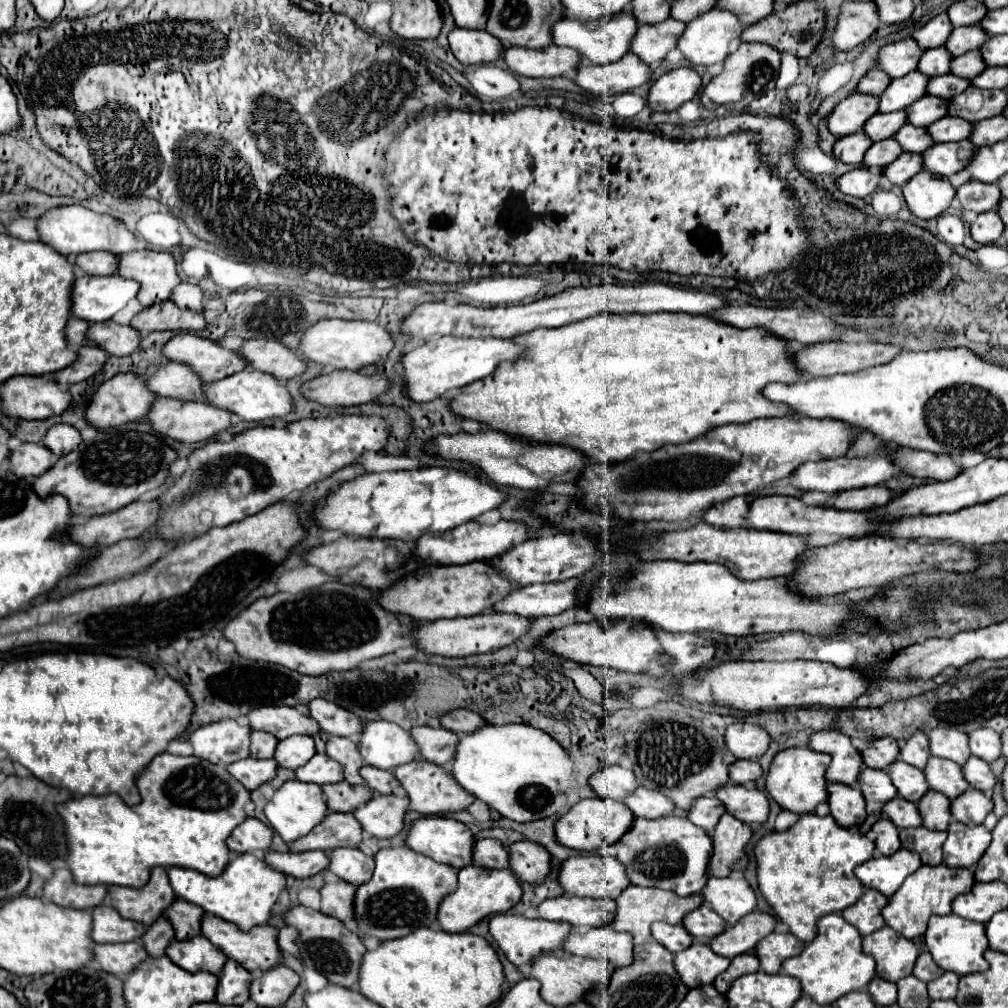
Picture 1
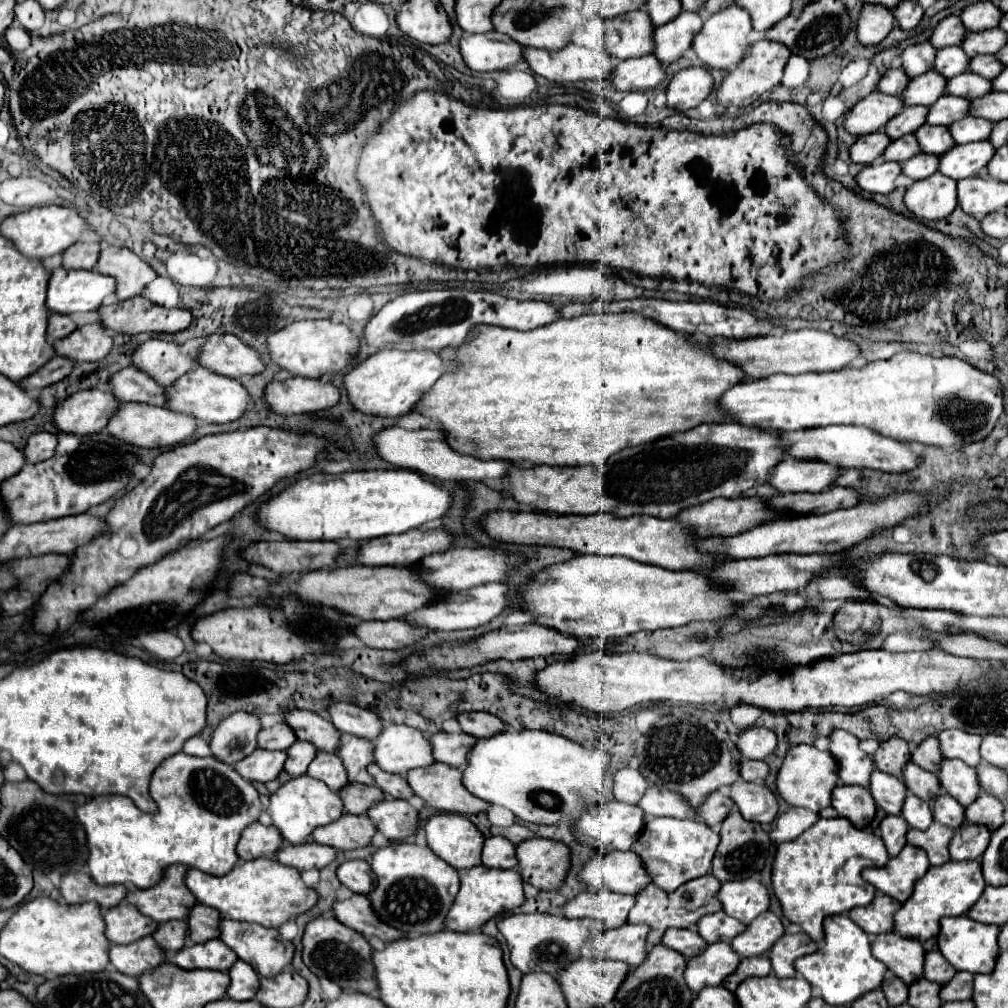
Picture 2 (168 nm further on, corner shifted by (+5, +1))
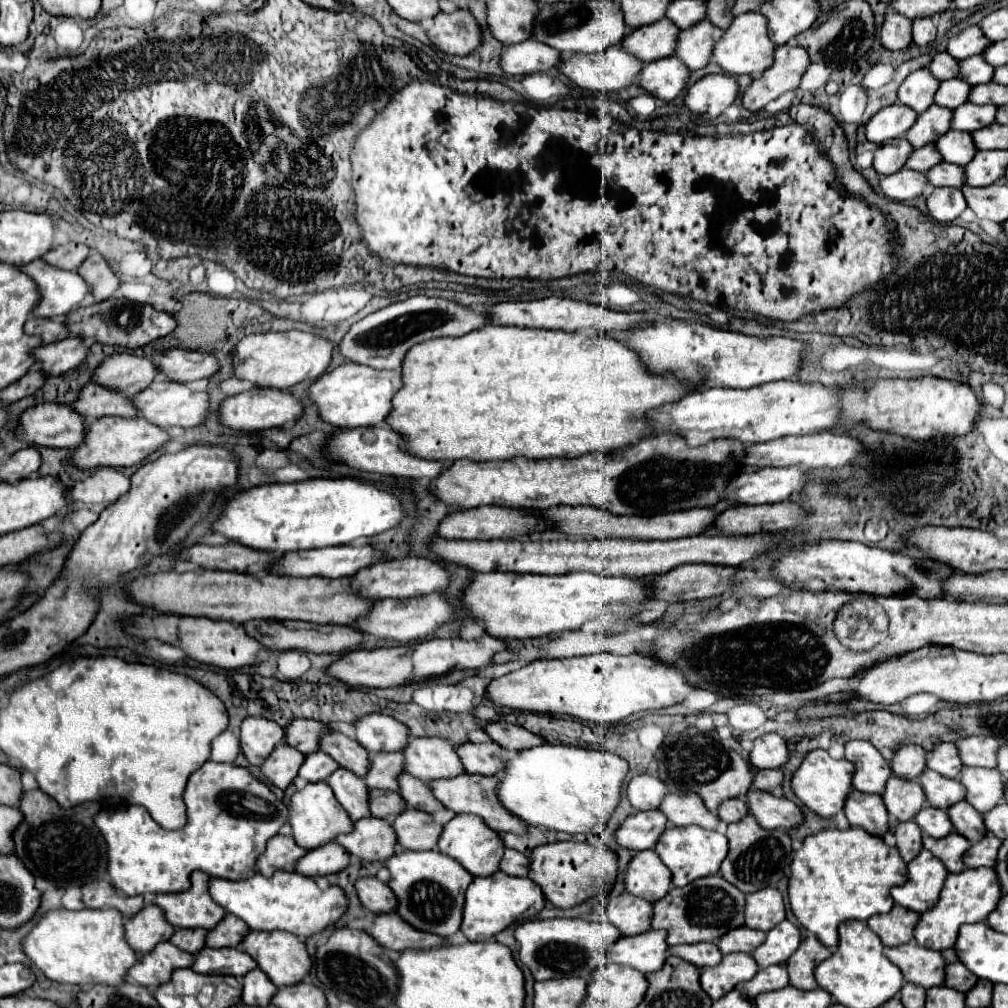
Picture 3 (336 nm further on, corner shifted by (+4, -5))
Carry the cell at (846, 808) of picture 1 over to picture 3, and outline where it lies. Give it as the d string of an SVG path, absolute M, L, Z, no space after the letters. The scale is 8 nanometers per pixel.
M852 790L846 800L844 812L852 826L860 826L872 836L884 836L888 832L888 810L882 796Z

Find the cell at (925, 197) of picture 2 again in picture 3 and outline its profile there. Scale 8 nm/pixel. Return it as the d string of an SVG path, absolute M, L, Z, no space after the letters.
M934 188L928 196L928 210L936 222L952 222L964 208L966 200L958 188Z

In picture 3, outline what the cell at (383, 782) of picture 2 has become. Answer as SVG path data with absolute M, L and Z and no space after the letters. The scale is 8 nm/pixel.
M400 774L398 782L400 782L400 794L406 800L408 808L416 808L416 810L422 810L428 814L444 808L444 806L440 806L440 802L436 802L430 786L426 782L414 778L412 774Z

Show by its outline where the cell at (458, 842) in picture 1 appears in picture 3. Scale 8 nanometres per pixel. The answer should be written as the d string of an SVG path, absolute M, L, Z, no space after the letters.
M456 814L446 826L438 840L438 848L458 860L472 876L492 876L500 870L500 858L504 856L504 840L490 826L484 826L474 814Z

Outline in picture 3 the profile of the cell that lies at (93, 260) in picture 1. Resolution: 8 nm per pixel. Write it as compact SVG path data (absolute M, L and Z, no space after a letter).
M68 242L68 244L62 244L62 246L54 246L50 250L50 254L44 254L44 262L52 264L56 268L62 268L62 270L76 270L88 254L90 254L88 246Z

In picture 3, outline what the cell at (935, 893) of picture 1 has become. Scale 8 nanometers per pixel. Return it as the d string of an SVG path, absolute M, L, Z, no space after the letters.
M966 868L960 874L950 874L946 878L946 884L940 892L940 900L934 908L926 910L916 924L914 938L920 946L930 948L930 950L946 950L954 948L956 944L956 934L962 924L972 924L972 922L986 922L988 914L996 910L998 902L1002 898L998 874L994 868Z

